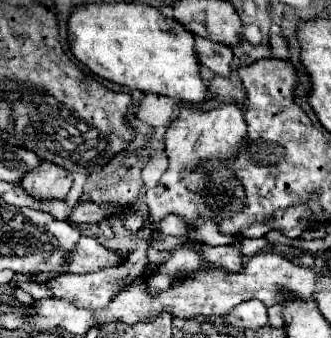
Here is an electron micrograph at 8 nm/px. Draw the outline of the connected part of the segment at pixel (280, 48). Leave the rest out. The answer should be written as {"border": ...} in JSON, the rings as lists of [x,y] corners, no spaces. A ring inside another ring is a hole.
{"border":[[[271,34],[269,38],[271,42],[271,50],[273,50],[273,58],[281,58],[281,60],[287,60],[289,58],[289,46],[287,46],[287,40],[279,34]]]}

